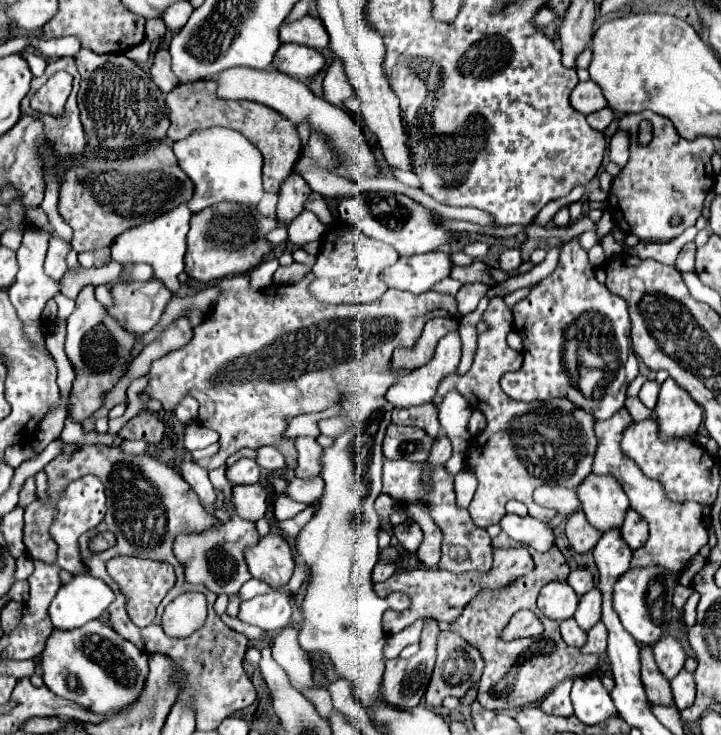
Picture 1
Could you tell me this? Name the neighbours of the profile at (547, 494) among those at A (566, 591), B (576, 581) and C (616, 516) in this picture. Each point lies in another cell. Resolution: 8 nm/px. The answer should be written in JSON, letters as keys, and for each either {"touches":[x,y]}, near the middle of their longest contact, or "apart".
{"A":"apart","B":"apart","C":{"touches":[578,499]}}

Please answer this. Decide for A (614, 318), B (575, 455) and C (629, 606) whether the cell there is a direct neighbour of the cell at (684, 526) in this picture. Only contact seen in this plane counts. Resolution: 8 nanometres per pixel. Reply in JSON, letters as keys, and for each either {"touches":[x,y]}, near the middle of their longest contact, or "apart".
{"A":{"touches":[611,417]},"B":{"touches":[596,446]},"C":{"touches":[656,565]}}

